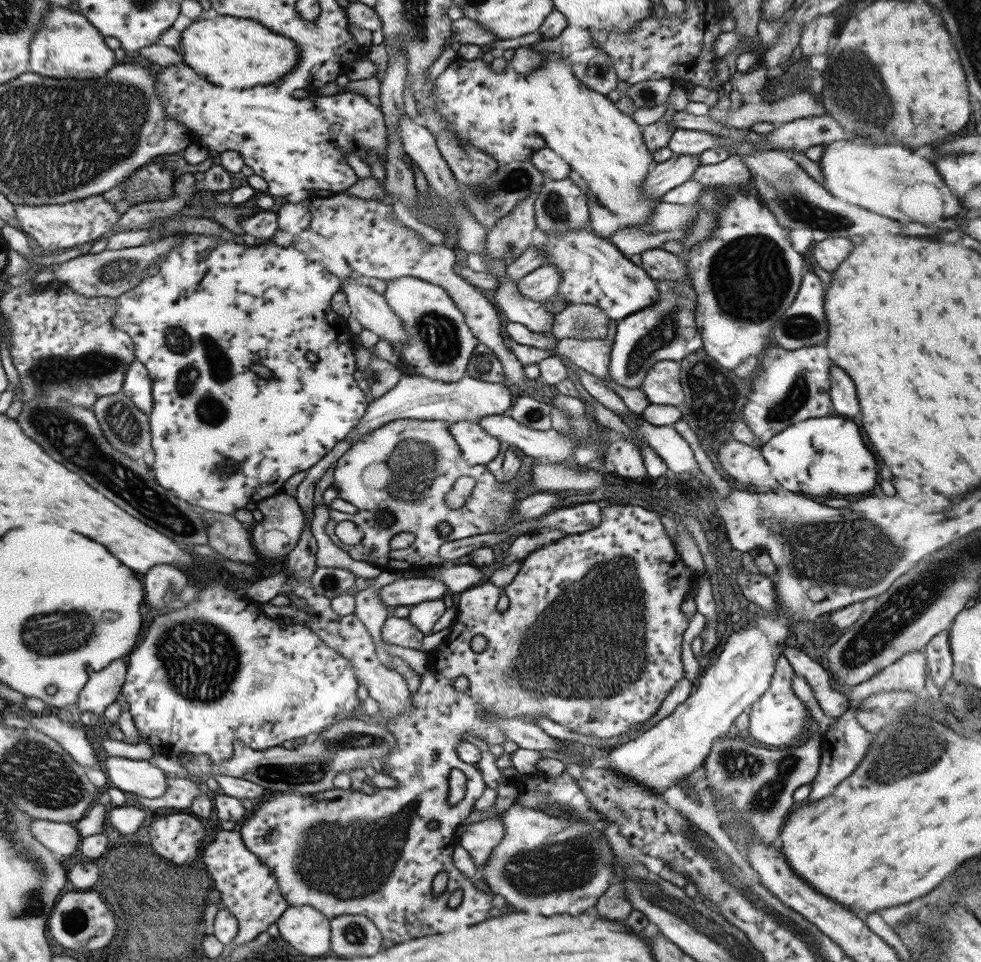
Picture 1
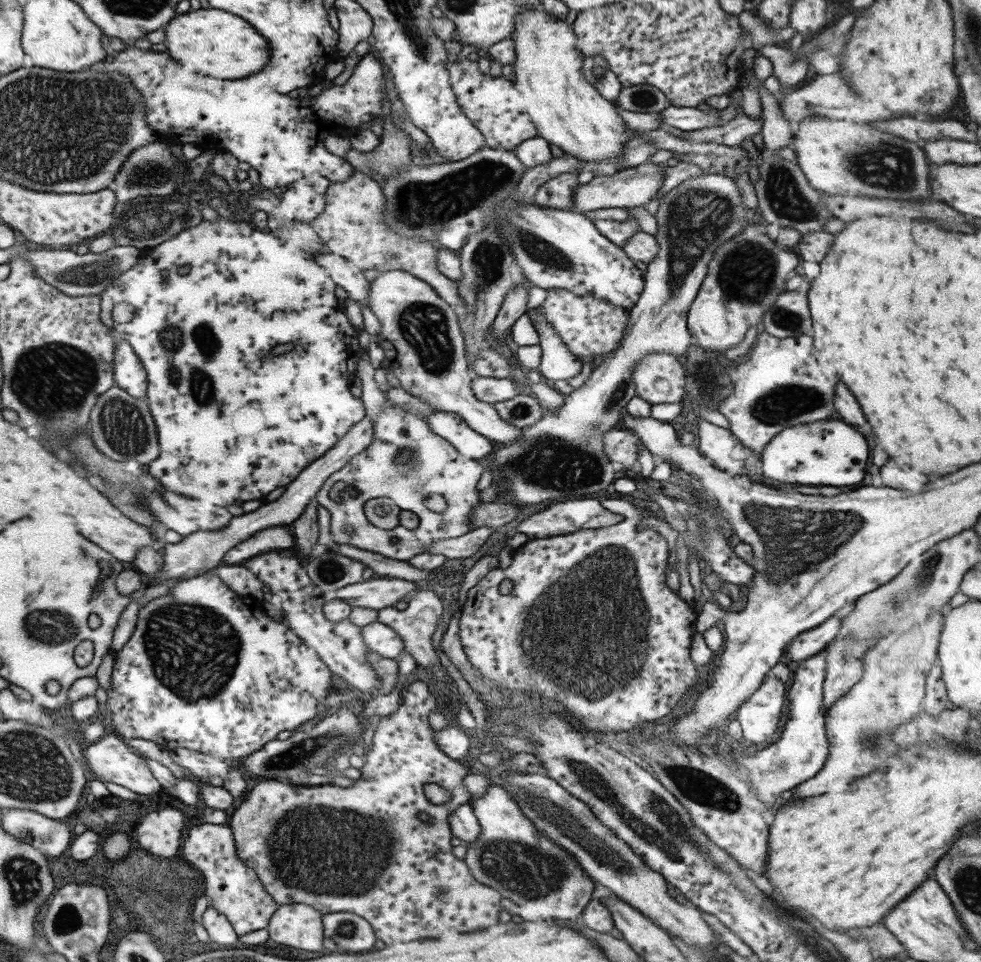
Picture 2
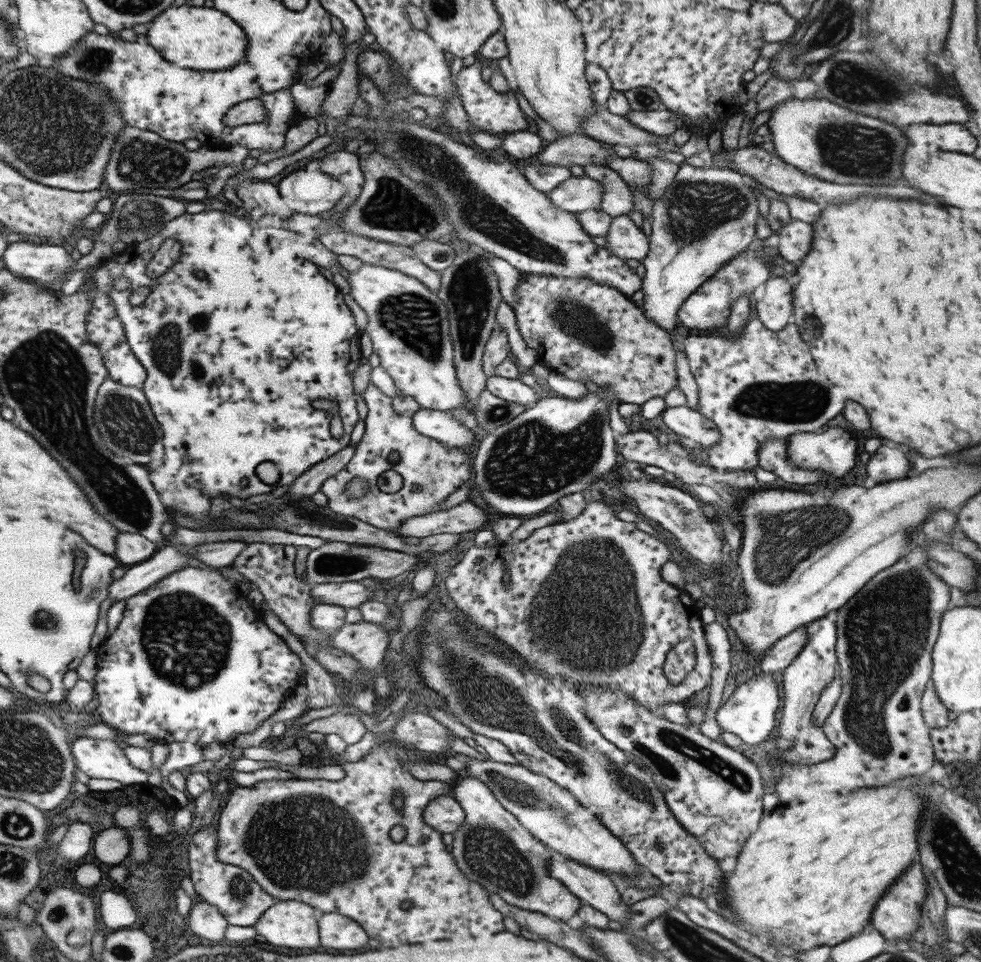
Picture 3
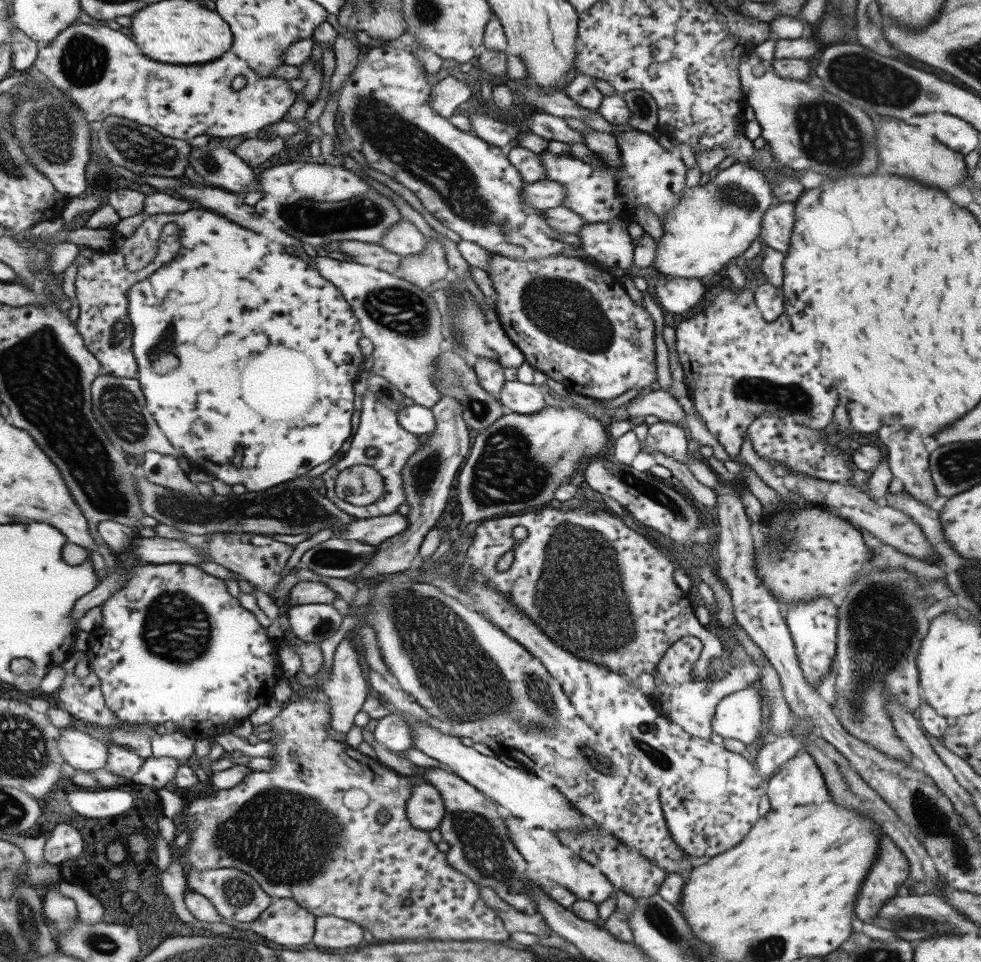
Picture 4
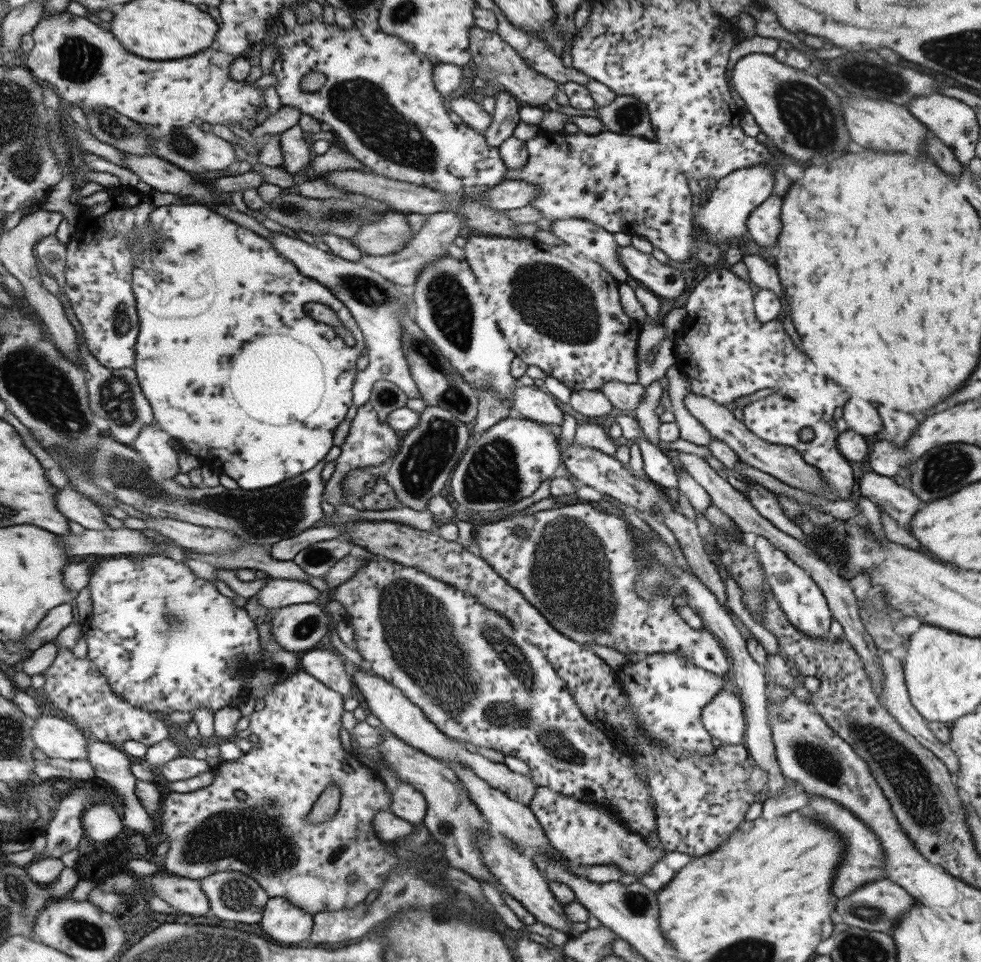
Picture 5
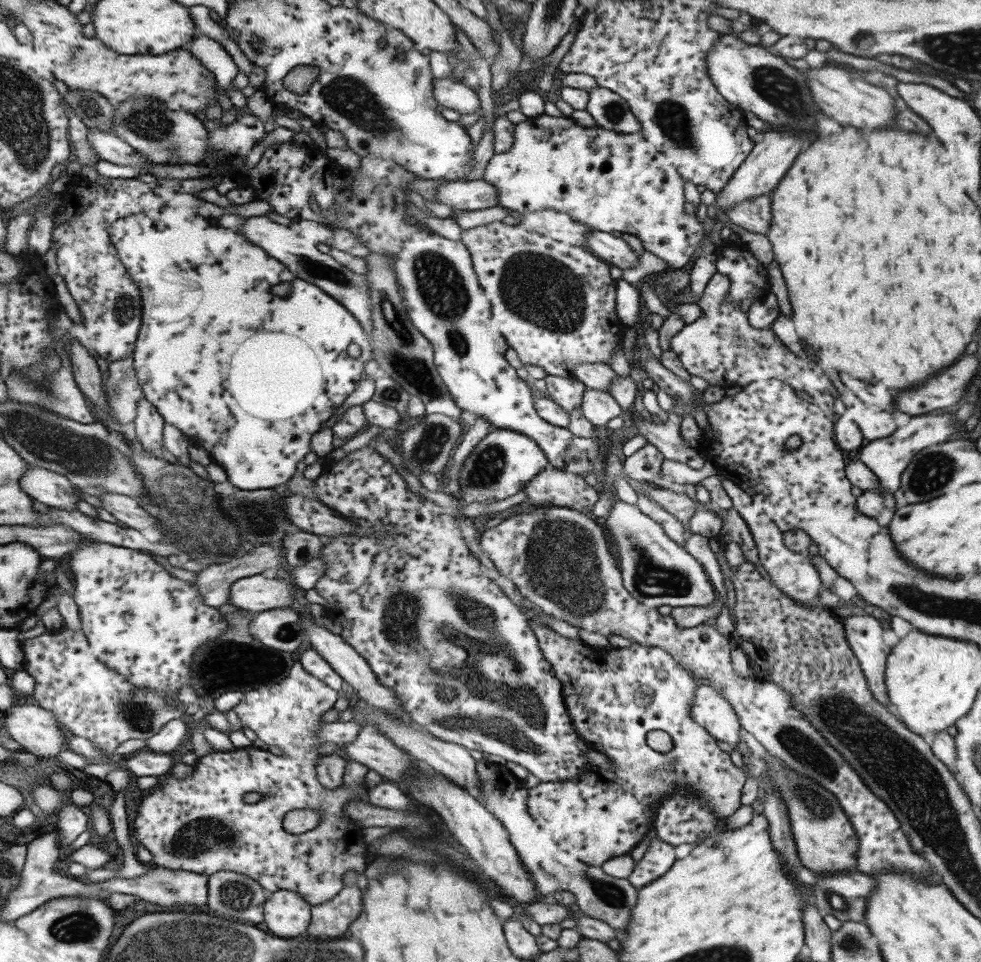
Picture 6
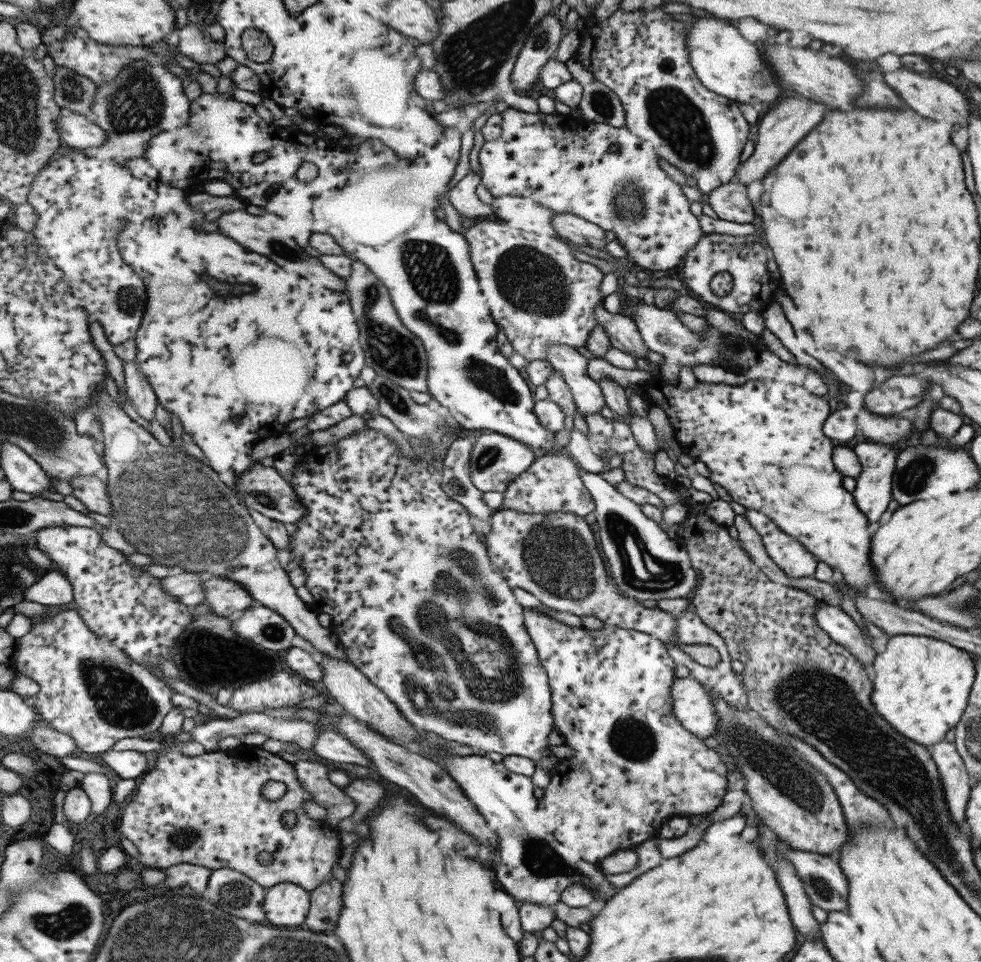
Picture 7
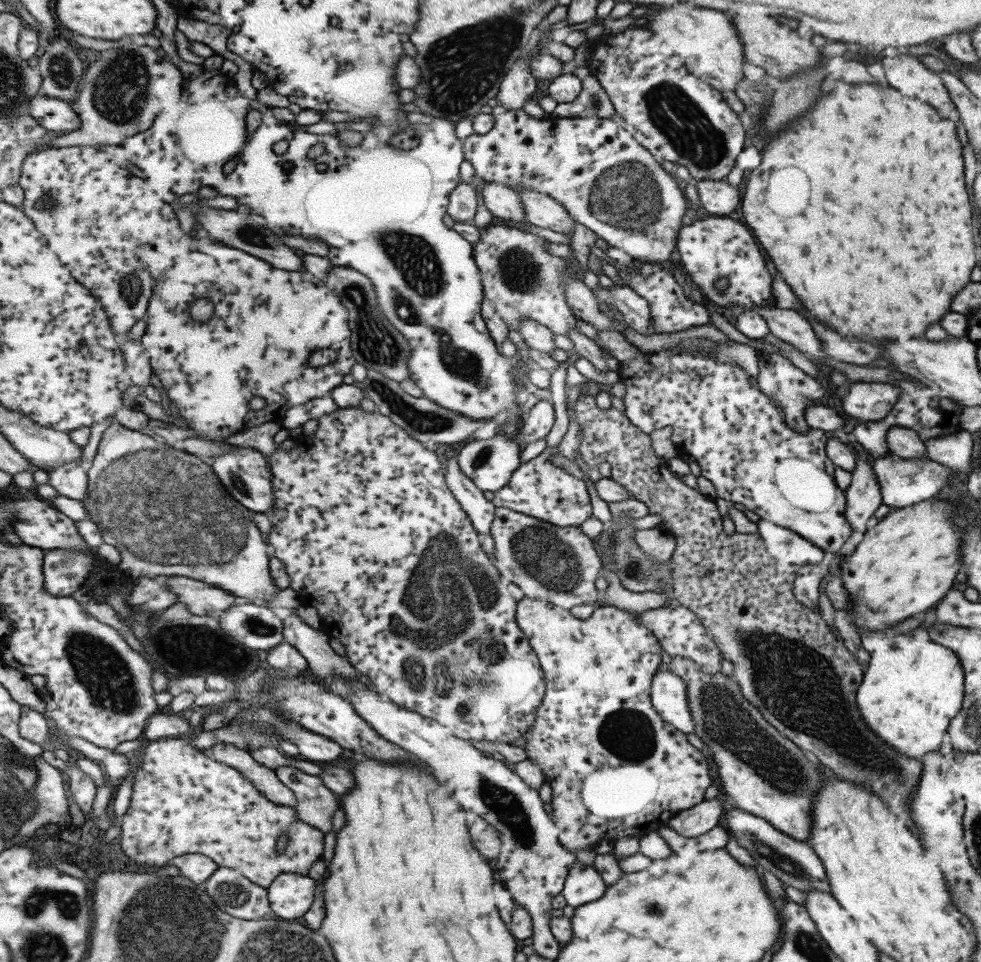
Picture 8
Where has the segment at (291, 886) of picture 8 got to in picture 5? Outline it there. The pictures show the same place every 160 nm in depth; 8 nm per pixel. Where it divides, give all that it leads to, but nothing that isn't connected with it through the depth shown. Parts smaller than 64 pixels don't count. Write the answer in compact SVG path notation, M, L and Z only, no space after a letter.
M271 897L259 923L262 930L275 941L299 944L311 938L314 914L295 906L288 898Z

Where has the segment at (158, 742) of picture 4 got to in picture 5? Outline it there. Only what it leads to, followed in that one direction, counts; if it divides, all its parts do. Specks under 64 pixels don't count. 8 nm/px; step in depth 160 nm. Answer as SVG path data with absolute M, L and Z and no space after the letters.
M59 646L53 664L42 675L46 678L43 690L60 715L71 717L75 725L91 739L120 747L137 740L150 747L168 739L171 734L166 717L124 699L115 692L113 684L95 662L88 656L79 658L73 649Z

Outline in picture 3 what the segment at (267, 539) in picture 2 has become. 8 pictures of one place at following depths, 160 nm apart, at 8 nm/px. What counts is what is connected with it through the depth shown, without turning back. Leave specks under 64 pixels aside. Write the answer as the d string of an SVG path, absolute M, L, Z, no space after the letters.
M216 541L198 546L194 550L194 556L208 566L232 567L240 552L243 552L247 545L245 541Z

